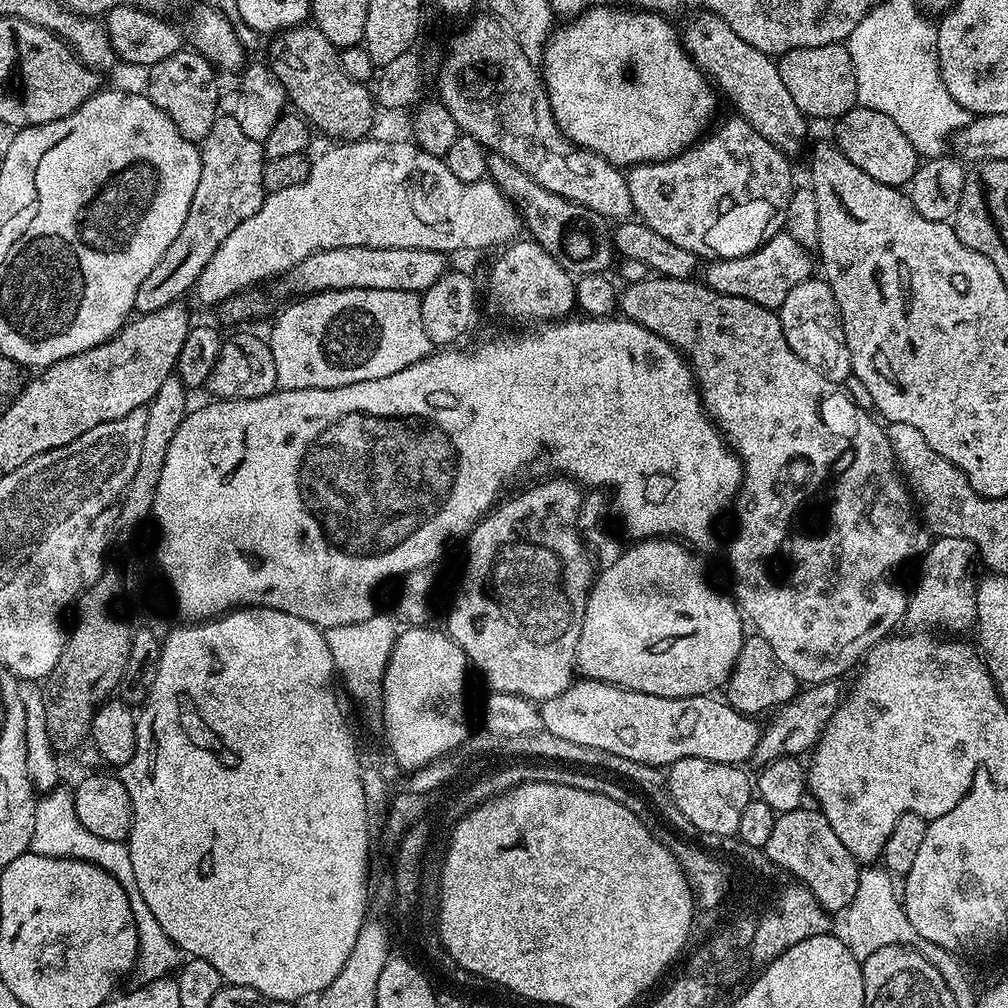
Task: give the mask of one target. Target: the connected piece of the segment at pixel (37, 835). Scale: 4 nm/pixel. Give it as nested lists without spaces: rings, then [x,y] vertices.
[[[57,786],[51,792],[45,792],[37,799],[34,814],[34,834],[30,838],[30,851],[39,856],[57,856],[58,858],[74,858],[96,864],[116,879],[118,886],[126,890],[126,898],[130,902],[132,917],[136,923],[136,933],[140,943],[139,955],[134,965],[134,977],[137,985],[154,982],[156,979],[171,977],[182,963],[182,953],[175,942],[158,926],[158,918],[146,906],[146,898],[142,898],[142,890],[138,890],[138,881],[134,878],[134,866],[130,863],[130,850],[123,840],[110,842],[90,834],[82,822],[78,822],[78,814],[74,810],[74,798],[69,789]]]

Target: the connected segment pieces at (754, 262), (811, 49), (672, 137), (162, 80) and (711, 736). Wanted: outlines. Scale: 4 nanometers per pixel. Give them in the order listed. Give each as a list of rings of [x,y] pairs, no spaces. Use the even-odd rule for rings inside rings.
[[[781,230],[777,236],[770,238],[758,250],[746,254],[742,258],[719,258],[711,261],[702,277],[703,283],[716,292],[727,296],[746,298],[763,308],[779,310],[786,299],[786,294],[798,286],[800,282],[813,275],[814,256],[807,248],[803,248],[792,237],[792,233]]]
[[[843,43],[795,48],[779,57],[776,65],[778,74],[782,74],[786,91],[790,93],[790,98],[794,98],[794,106],[798,106],[798,110],[802,110],[805,117],[813,121],[831,121],[857,107],[856,75],[850,54]]]
[[[589,6],[579,16],[571,17],[567,22],[561,23],[564,25],[560,29],[557,27],[551,33],[544,47],[542,83],[548,89],[548,101],[552,107],[556,125],[566,134],[566,138],[573,140],[579,148],[590,150],[617,166],[653,164],[656,160],[668,160],[680,152],[685,152],[709,131],[710,125],[713,123],[712,115],[716,112],[718,92],[713,81],[704,75],[703,69],[696,65],[688,51],[684,49],[681,33],[677,29],[676,32],[672,29],[672,24],[668,21],[671,19],[665,18],[659,12],[625,8],[595,8],[595,6]]]
[[[181,50],[162,58],[162,62],[151,65],[148,72],[146,95],[174,122],[182,138],[193,142],[202,142],[210,134],[218,115],[217,104],[222,93],[216,85],[217,69],[211,60],[207,60],[195,50]]]
[[[580,678],[569,684],[567,690],[562,694],[543,701],[539,705],[538,711],[540,713],[541,725],[546,731],[556,734],[561,738],[566,738],[569,742],[576,742],[581,746],[590,746],[598,750],[606,750],[610,754],[618,754],[618,758],[630,758],[630,762],[642,762],[643,764],[650,765],[652,768],[663,769],[665,766],[670,766],[682,758],[706,758],[710,762],[722,762],[723,764],[734,764],[737,766],[743,765],[745,763],[743,760],[750,760],[755,755],[756,746],[760,741],[761,725],[759,723],[756,725],[757,721],[753,717],[746,716],[744,713],[734,710],[723,699],[715,700],[716,698],[712,694],[691,696],[690,698],[658,698],[654,694],[642,694],[629,688],[619,688],[616,684],[607,684],[601,680]]]

